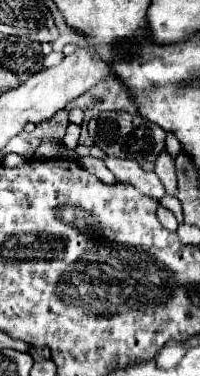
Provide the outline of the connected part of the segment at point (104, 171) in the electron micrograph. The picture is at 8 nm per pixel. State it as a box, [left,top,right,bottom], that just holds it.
[80,156,116,184]

